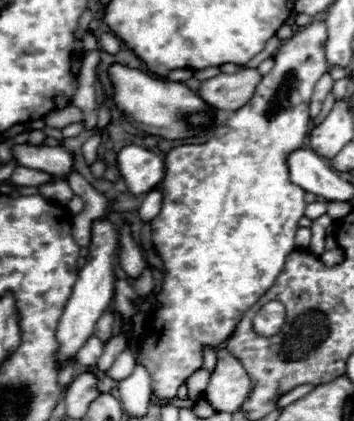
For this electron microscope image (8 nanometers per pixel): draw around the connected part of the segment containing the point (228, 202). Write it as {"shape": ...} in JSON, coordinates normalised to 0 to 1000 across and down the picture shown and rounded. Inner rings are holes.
{"shape":[[[893,48],[881,57],[870,57],[864,67],[842,71],[819,95],[808,95],[791,119],[780,124],[774,133],[774,162],[740,185],[740,195],[729,200],[723,209],[723,223],[712,233],[712,242],[701,242],[701,252],[684,252],[678,261],[667,261],[655,276],[644,280],[627,280],[616,285],[616,295],[605,299],[605,314],[593,323],[593,333],[582,333],[576,342],[525,342],[525,347],[497,347],[486,352],[475,366],[469,366],[469,418],[463,418],[463,432],[452,437],[452,451],[458,451],[458,499],[452,508],[424,527],[429,537],[429,570],[435,570],[435,589],[446,599],[446,608],[458,613],[458,627],[463,627],[463,675],[458,675],[458,689],[446,698],[446,717],[452,717],[452,732],[429,746],[424,755],[424,770],[418,770],[418,784],[412,784],[412,808],[407,808],[407,822],[401,822],[401,836],[390,846],[390,865],[401,865],[418,884],[424,884],[424,898],[429,898],[429,926],[435,926],[435,941],[452,945],[452,950],[480,950],[480,945],[497,945],[503,936],[503,922],[514,912],[525,912],[525,903],[571,874],[571,855],[576,855],[576,836],[571,827],[576,822],[599,822],[599,827],[616,827],[627,812],[638,812],[684,746],[774,675],[780,656],[791,651],[797,632],[802,632],[802,618],[808,618],[808,603],[819,603],[836,584],[831,584],[831,561],[836,561],[836,546],[842,546],[842,523],[859,513],[859,494],[864,494],[864,475],[859,475],[859,451],[836,437],[819,432],[819,409],[814,409],[814,371],[853,352],[859,342],[859,328],[870,323],[876,314],[876,266],[870,266],[870,252],[876,252],[876,228],[881,228],[881,214],[887,214],[887,200],[904,190],[910,176],[927,171],[927,143],[921,143],[921,124],[915,124],[915,100],[921,100],[921,86],[927,86],[927,67],[921,67],[921,52],[915,48]]]}

